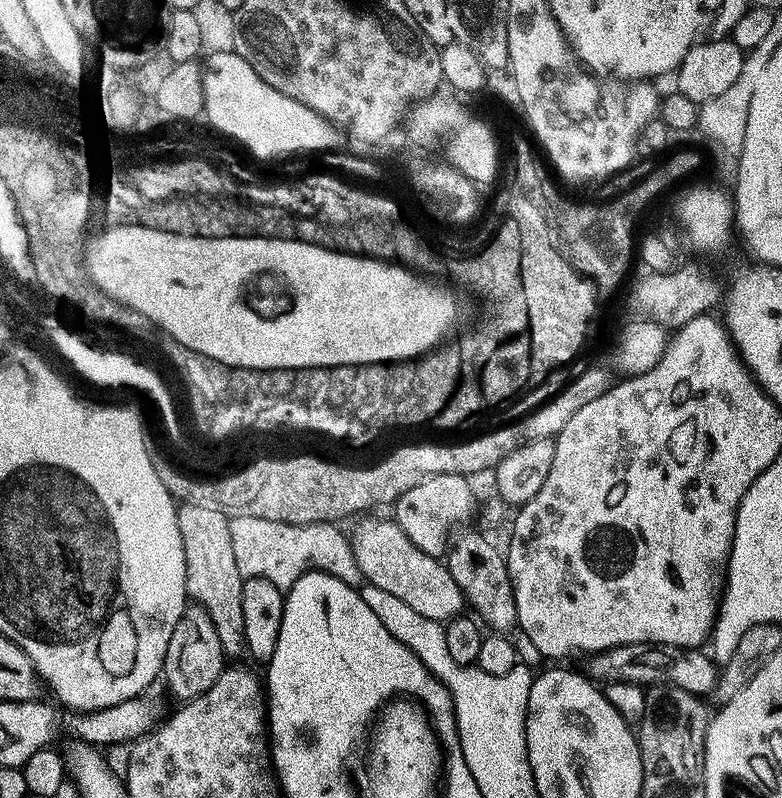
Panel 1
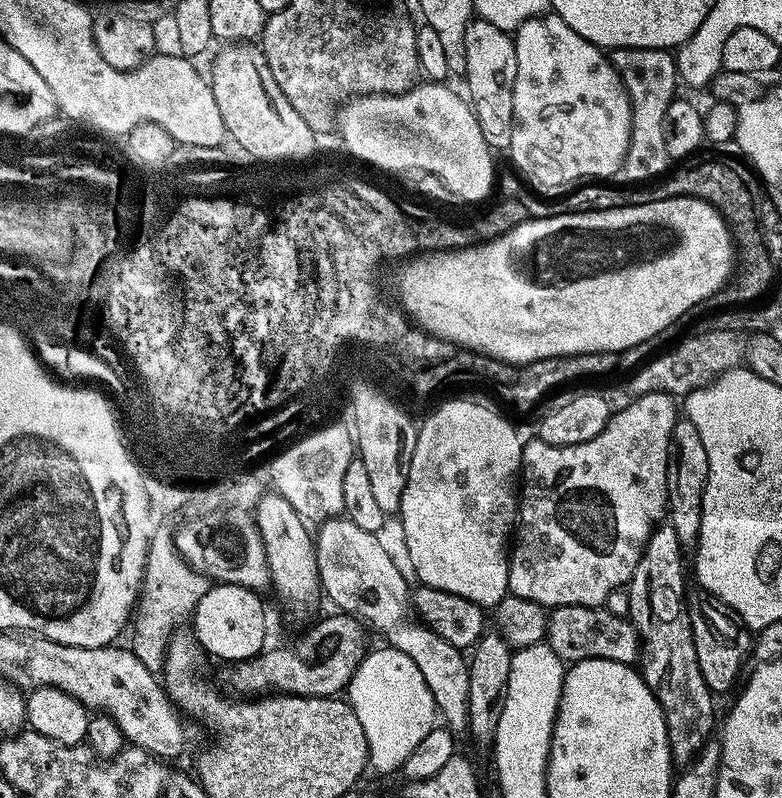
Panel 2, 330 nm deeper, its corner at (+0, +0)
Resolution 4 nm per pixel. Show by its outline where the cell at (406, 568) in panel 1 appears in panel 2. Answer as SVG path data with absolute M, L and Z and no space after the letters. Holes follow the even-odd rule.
M567 604L551 609L546 642L552 652L565 662L602 658L631 665L637 663L642 643L636 635L636 627L632 625L631 619L609 612L604 606L587 608L581 604Z

